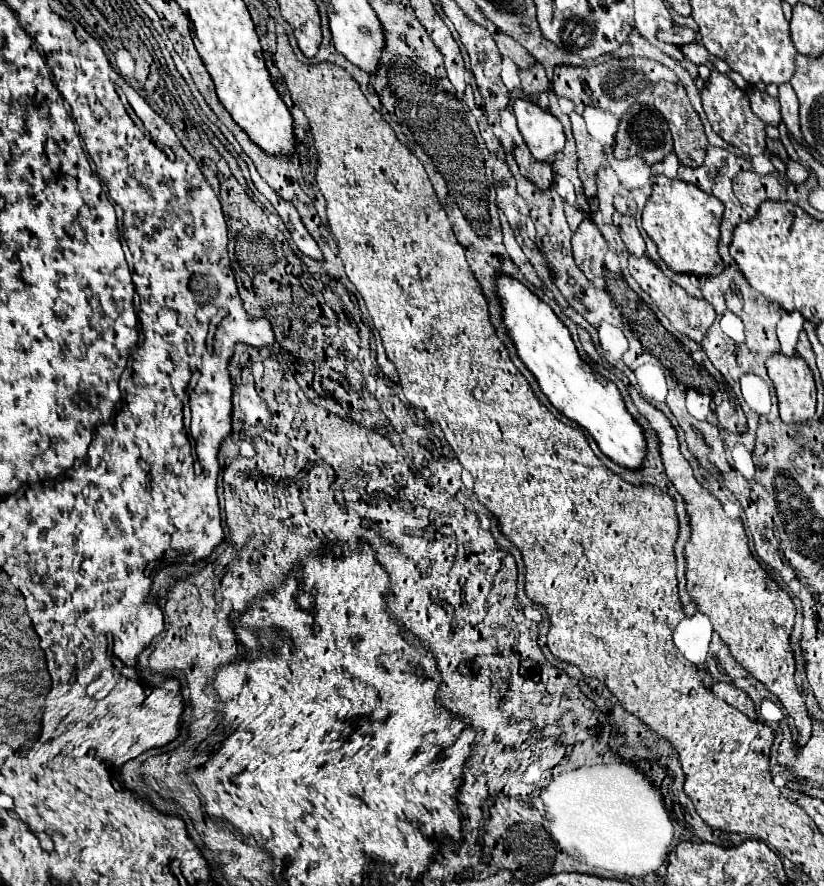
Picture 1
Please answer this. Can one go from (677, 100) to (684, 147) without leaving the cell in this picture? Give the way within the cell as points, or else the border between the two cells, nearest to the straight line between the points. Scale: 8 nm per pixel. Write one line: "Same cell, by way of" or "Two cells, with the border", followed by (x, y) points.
Same cell, by way of (679, 127)

